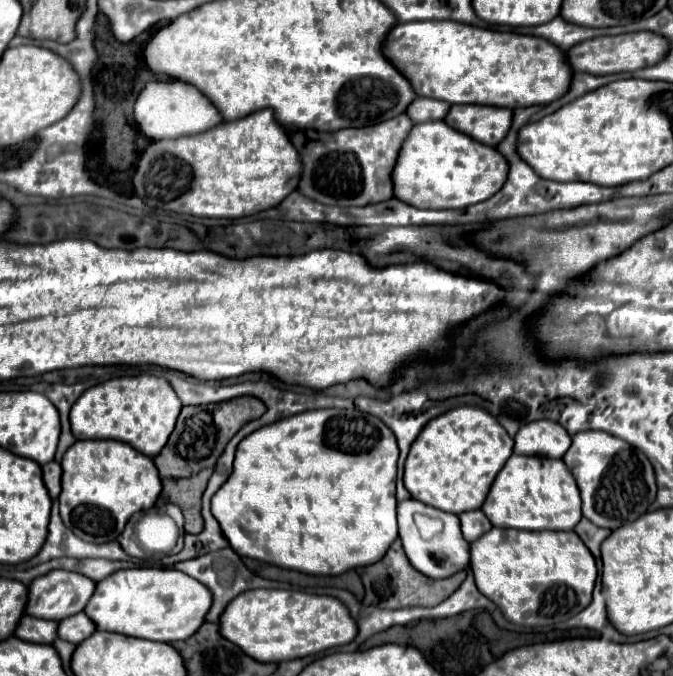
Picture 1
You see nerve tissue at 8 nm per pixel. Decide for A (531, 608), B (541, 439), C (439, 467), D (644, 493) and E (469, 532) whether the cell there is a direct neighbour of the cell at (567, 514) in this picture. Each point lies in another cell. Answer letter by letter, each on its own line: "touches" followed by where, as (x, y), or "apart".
A: touches (532, 530)
B: touches (537, 455)
C: touches (494, 478)
D: touches (576, 484)
E: touches (487, 516)

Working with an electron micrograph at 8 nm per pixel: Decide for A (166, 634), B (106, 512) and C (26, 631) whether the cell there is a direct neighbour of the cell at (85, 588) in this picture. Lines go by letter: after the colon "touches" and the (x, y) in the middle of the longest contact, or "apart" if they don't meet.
A: touches (90, 597)
B: apart
C: touches (41, 618)

